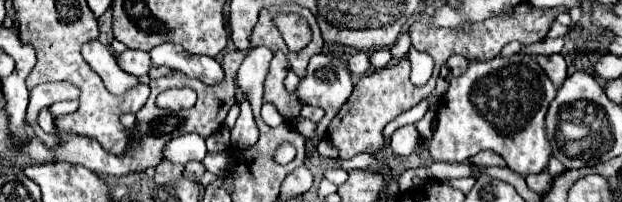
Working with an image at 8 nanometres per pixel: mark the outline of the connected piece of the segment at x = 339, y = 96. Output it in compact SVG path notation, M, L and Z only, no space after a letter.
M321 52L321 54L317 54L317 56L311 58L309 68L307 68L307 76L305 76L305 80L301 80L301 84L299 84L299 88L297 88L295 94L305 104L309 104L309 106L321 106L325 110L325 118L317 124L317 136L315 136L315 140L307 140L307 154L311 154L315 150L317 142L325 138L329 122L333 120L333 116L337 114L337 110L347 102L347 98L351 96L351 92L353 92L353 80L351 80L351 72L347 68L347 62L343 58L339 58L335 54L329 54L329 52Z

